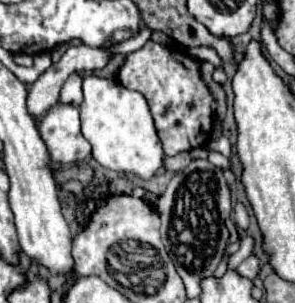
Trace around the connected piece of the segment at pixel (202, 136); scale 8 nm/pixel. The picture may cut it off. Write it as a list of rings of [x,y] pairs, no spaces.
[[[148,40],[140,50],[126,56],[118,72],[118,82],[146,98],[166,156],[176,156],[180,152],[198,148],[208,140],[214,128],[214,96],[202,78],[200,60],[194,60],[186,52]]]

